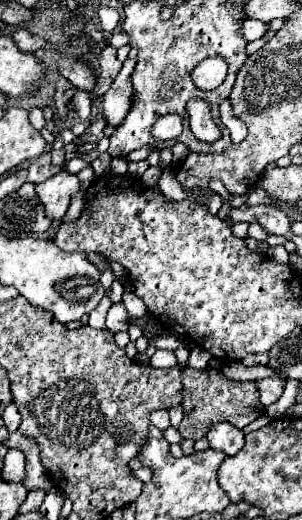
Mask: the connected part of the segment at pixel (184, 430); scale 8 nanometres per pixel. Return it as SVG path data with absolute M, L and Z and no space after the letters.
M191 366L183 368L183 420L179 424L179 432L183 438L199 440L207 434L207 430L217 422L231 422L237 428L245 428L253 420L265 414L265 406L259 402L259 390L255 380L235 382L227 380L219 370L205 368L195 370Z

